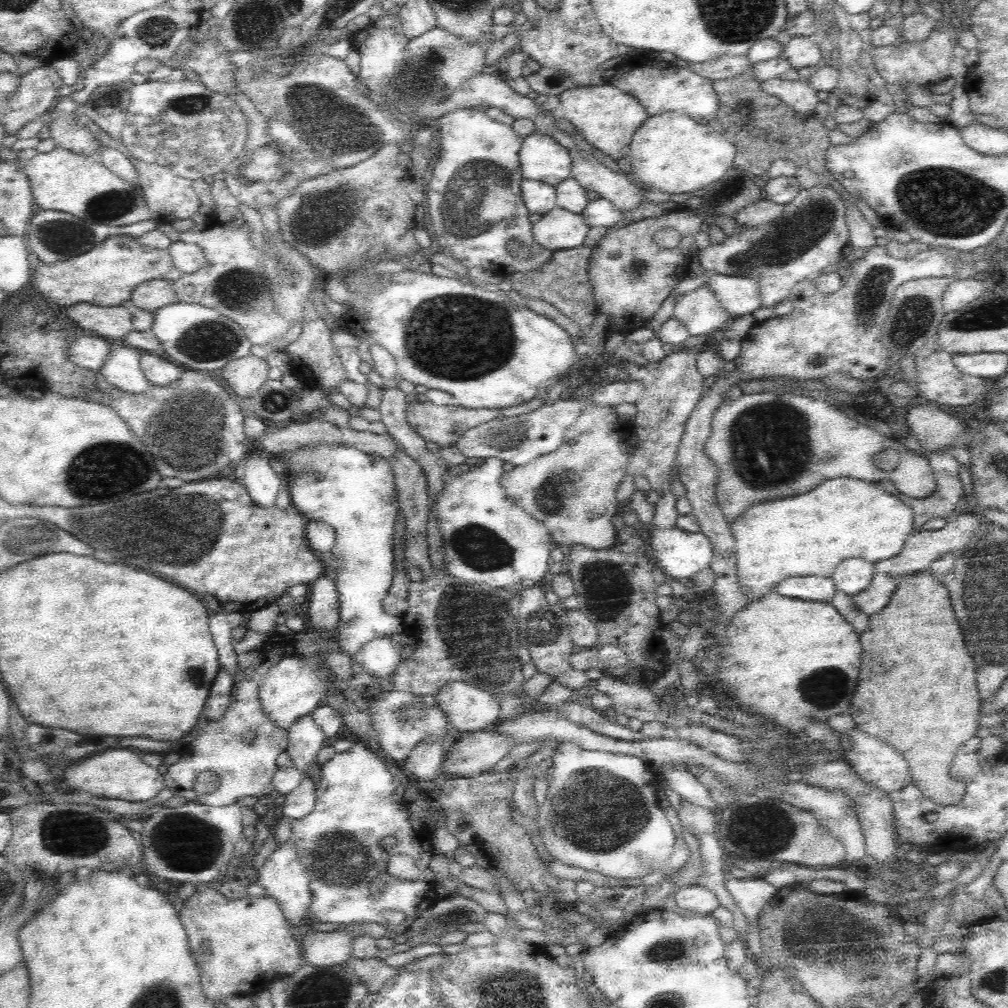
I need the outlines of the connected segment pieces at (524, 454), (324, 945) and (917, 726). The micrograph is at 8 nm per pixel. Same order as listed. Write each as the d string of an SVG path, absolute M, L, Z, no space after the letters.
M556 400L538 409L513 417L497 416L488 422L469 428L453 443L453 446L468 458L499 458L514 466L525 466L528 462L554 452L564 440L565 432L575 423L584 410L581 400Z
M342 928L336 932L314 932L304 934L300 939L303 956L307 964L316 968L330 968L344 965L353 957L353 939L356 933L350 933Z
M927 570L906 574L896 585L888 604L878 614L870 615L868 628L860 634L862 670L850 714L856 729L878 736L903 754L924 797L944 806L958 804L966 792L965 781L952 777L949 770L960 746L980 727L983 700L977 685L977 666L966 650L945 585Z

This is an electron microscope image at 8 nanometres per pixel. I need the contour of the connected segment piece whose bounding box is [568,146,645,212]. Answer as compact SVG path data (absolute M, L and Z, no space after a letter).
M575 146L568 149L572 157L572 177L587 191L595 190L618 210L634 211L645 200L645 190L630 181L624 172L614 171L598 162L598 158Z

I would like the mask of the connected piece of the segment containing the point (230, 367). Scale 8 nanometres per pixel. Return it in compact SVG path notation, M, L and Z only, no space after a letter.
M250 354L230 360L221 370L228 386L238 396L246 398L262 388L262 384L268 379L269 364L266 359Z

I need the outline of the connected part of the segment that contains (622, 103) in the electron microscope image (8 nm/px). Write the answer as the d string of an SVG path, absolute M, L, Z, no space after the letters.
M608 85L578 86L569 88L560 94L559 102L563 106L565 116L574 125L575 131L584 135L584 138L594 148L602 150L614 160L629 154L629 144L634 132L640 124L648 118L646 109L638 99L622 90Z

